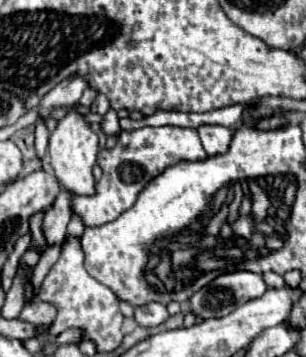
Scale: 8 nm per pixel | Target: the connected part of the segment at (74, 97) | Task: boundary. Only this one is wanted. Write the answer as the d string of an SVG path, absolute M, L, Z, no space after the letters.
M73 73L67 79L63 79L57 87L53 87L43 99L41 99L41 117L49 117L51 107L69 107L81 99L81 93L87 89L87 79Z

